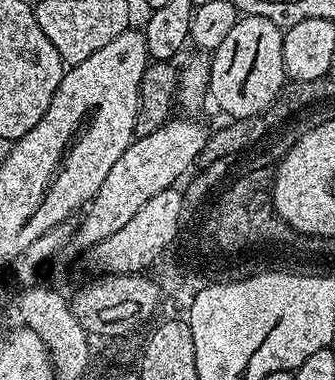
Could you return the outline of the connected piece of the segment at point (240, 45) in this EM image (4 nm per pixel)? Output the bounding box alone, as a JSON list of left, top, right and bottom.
[208,16,286,119]

